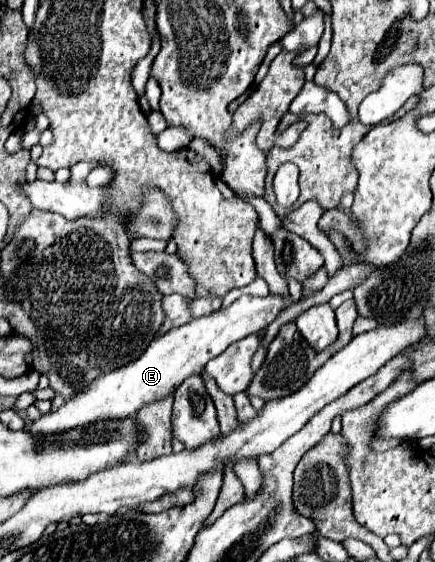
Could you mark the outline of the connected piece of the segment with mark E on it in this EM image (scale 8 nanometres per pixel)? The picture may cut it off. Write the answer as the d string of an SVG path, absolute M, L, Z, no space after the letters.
M272 293L266 297L242 295L226 309L218 309L206 317L192 319L190 323L182 327L174 327L164 335L156 335L154 341L150 341L150 345L138 359L134 359L130 365L124 365L120 369L114 369L94 379L88 385L88 389L84 389L82 393L76 393L62 407L58 407L56 411L44 413L40 419L32 421L28 431L34 437L40 437L40 435L48 437L56 433L66 433L70 429L94 425L98 421L134 417L138 409L142 409L144 405L162 401L164 397L174 393L176 387L182 385L182 381L186 381L186 377L200 375L204 365L210 359L222 355L234 341L240 341L252 333L262 331L288 305L292 305L290 297L274 297Z

